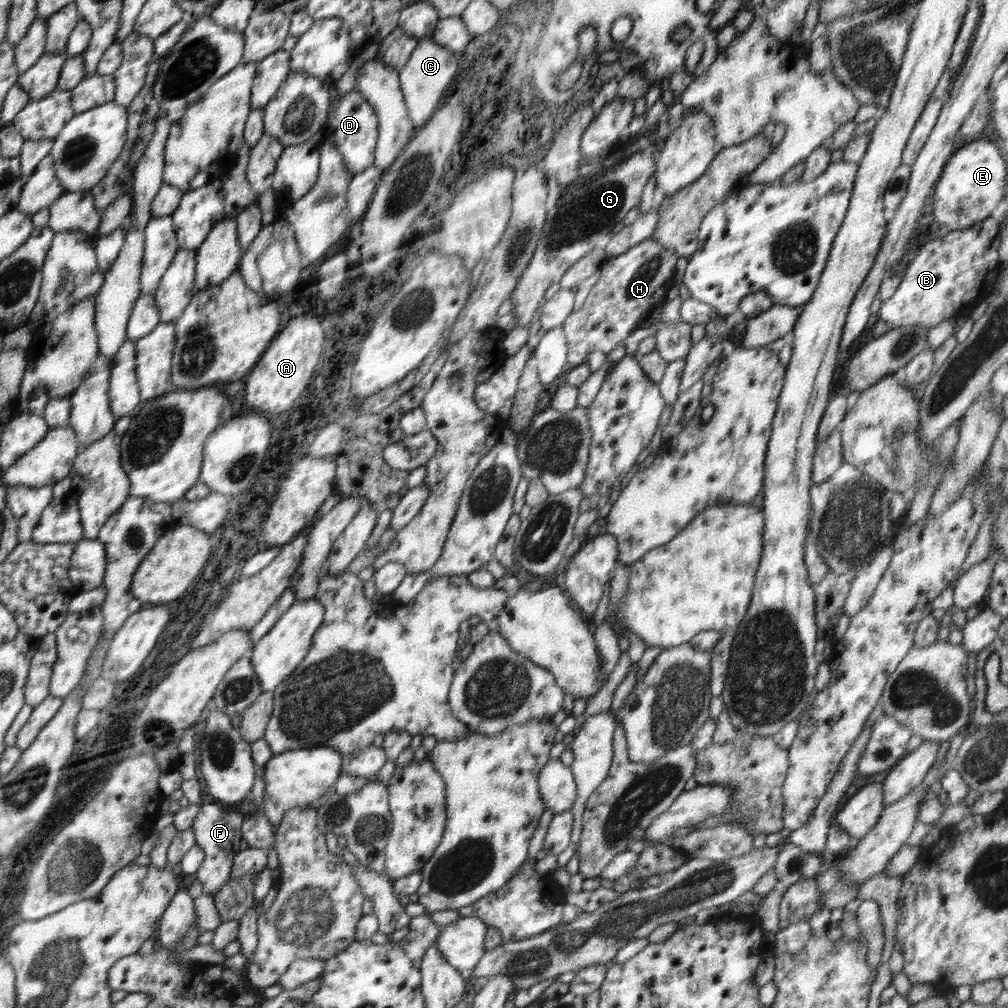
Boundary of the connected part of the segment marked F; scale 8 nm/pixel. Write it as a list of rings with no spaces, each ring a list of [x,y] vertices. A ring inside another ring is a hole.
[[[213,802],[200,804],[200,810],[194,817],[192,829],[195,831],[197,846],[205,853],[204,863],[196,872],[197,882],[202,884],[204,896],[212,897],[220,888],[228,882],[234,866],[234,858],[240,851],[242,844],[241,824],[244,820],[244,814],[232,812],[228,808],[222,808],[224,804]]]

